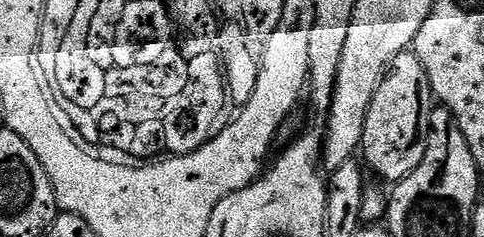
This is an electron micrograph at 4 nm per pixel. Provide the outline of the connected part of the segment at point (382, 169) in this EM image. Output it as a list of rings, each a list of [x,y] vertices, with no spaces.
[[[413,50],[401,51],[386,68],[386,76],[376,89],[376,97],[372,97],[368,121],[364,121],[360,151],[363,156],[366,154],[365,166],[389,181],[408,177],[408,173],[412,173],[416,165],[424,161],[431,110],[430,82],[428,73],[424,73],[424,65],[420,65],[420,57],[416,57]]]

